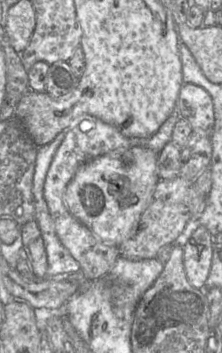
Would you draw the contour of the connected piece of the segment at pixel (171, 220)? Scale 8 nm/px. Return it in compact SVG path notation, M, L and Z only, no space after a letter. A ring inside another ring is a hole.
M180 175L173 179L159 180L152 202L141 215L137 228L118 246L121 256L130 260L156 258L163 246L176 244L191 219L189 192L192 182Z

